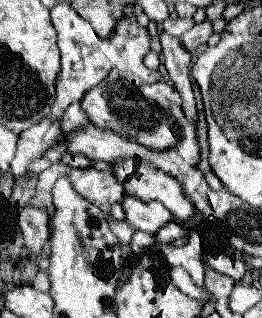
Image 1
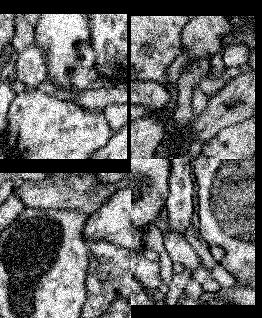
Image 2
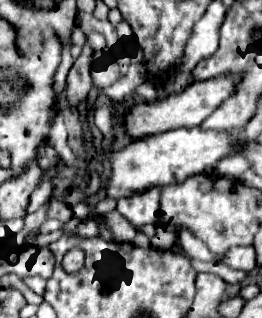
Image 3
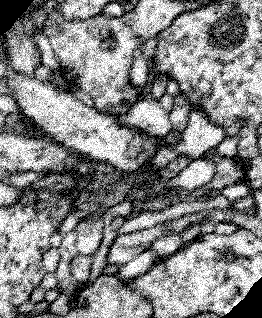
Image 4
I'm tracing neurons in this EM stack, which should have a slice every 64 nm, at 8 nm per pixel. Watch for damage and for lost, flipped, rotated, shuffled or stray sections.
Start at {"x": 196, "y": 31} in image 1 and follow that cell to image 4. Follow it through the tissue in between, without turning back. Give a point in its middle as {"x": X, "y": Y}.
{"x": 89, "y": 236}

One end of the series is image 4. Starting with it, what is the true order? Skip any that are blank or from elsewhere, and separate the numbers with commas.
4, 3, 2, 1

